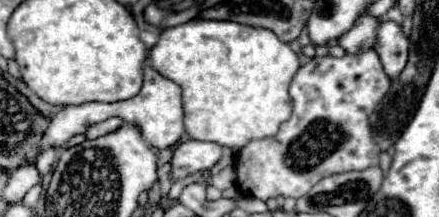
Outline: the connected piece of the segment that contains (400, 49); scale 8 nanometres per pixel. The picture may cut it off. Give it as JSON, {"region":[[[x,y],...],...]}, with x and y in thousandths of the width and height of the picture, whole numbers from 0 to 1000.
{"region":[[[884,101],[879,157],[861,157],[861,184],[852,203],[852,230],[861,240],[879,341],[897,369],[925,304],[929,276],[929,175],[920,166],[916,129],[897,101]]]}

